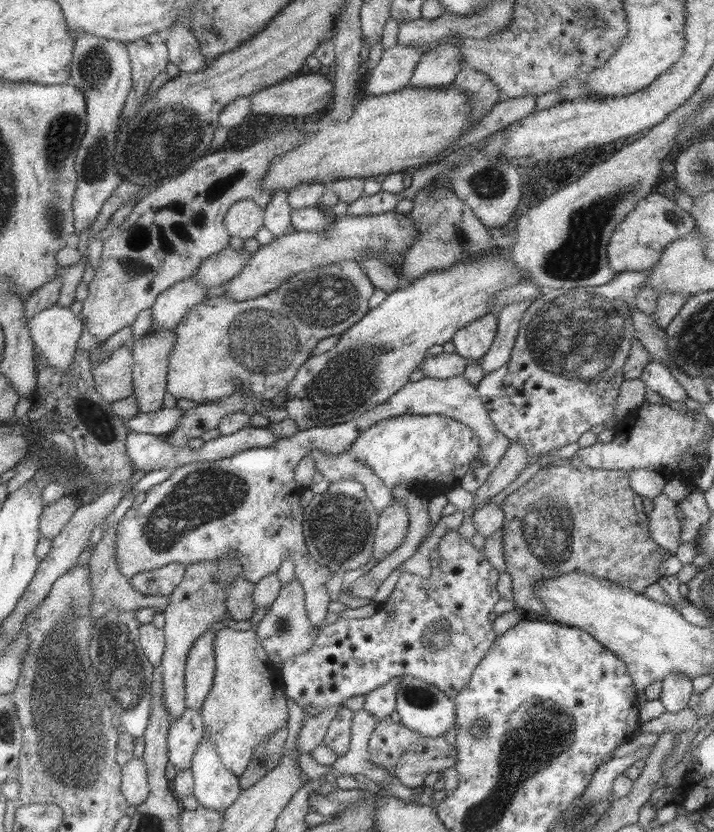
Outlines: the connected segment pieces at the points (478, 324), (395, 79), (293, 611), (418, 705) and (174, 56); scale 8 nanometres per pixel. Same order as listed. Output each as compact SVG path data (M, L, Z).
M487 313L457 330L451 338L455 354L467 360L481 358L494 340L497 320L497 314Z
M395 44L384 49L379 63L369 72L369 79L361 82L362 93L377 96L401 90L409 84L421 56L421 50L411 45Z
M297 578L281 585L277 598L269 605L269 611L258 622L254 631L257 642L264 648L267 658L274 665L281 665L285 658L303 654L315 642L315 636L320 631L319 626L313 625L307 619L304 607L304 590Z
M409 676L399 678L397 690L395 690L394 709L399 715L400 723L413 732L418 732L426 738L443 737L447 730L455 727L455 703L447 698L441 690Z
M175 20L175 23L163 34L168 50L168 61L180 71L197 72L208 64L209 60L204 58L204 54L201 54L199 42L183 25L183 21Z

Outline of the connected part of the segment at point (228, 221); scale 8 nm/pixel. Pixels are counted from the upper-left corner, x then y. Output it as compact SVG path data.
M249 199L233 202L223 219L223 226L229 236L237 236L241 240L254 238L255 232L263 226L263 223L264 209Z

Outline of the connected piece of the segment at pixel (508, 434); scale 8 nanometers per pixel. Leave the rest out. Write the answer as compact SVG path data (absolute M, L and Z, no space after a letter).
M648 270L642 272L623 272L617 273L613 281L606 282L602 286L585 286L569 289L547 289L543 294L540 294L525 310L520 321L518 332L512 347L511 356L509 360L503 365L493 370L493 372L487 372L483 378L475 385L475 391L486 409L489 420L494 424L494 427L510 441L519 442L521 446L525 446L527 454L530 457L532 454L547 455L550 450L559 449L571 442L577 442L577 438L585 431L591 430L591 426L605 424L605 422L611 419L613 408L615 408L615 402L617 394L619 393L619 387L624 381L621 368L623 368L623 362L627 358L629 351L629 345L631 339L634 337L631 318L631 310L635 309L634 295L646 286L644 280L648 276Z

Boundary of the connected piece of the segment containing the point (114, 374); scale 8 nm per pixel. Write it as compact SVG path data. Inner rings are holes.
M102 345L87 353L94 389L103 400L111 404L132 394L133 356L130 346L121 346L110 356L98 360Z

